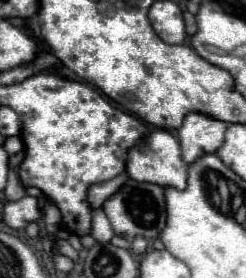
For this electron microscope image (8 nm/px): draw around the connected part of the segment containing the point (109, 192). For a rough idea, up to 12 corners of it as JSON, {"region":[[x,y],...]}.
{"region":[[127,174],[113,180],[93,184],[87,190],[91,208],[101,208],[103,202],[117,192],[127,180]]}

